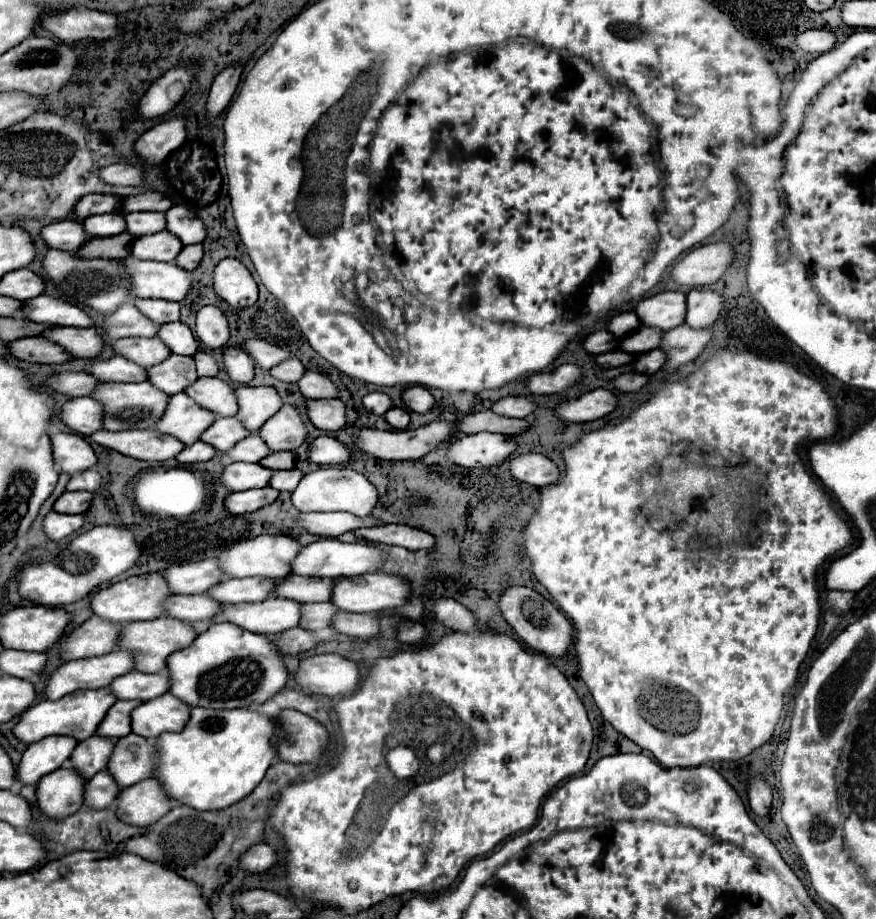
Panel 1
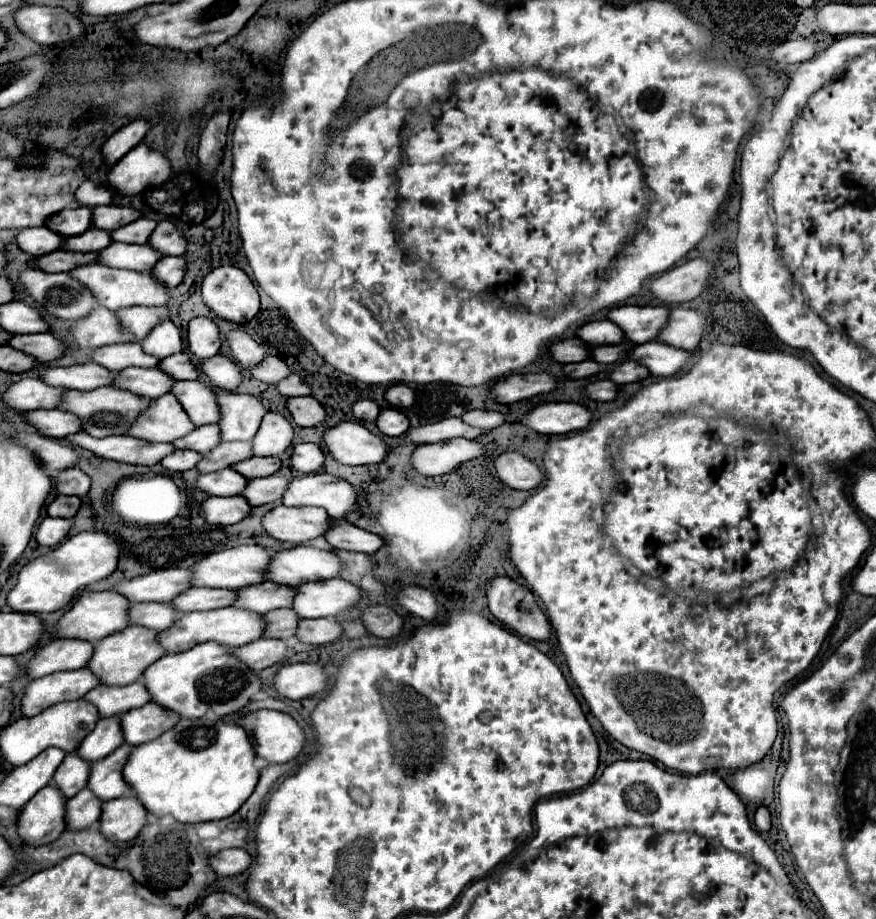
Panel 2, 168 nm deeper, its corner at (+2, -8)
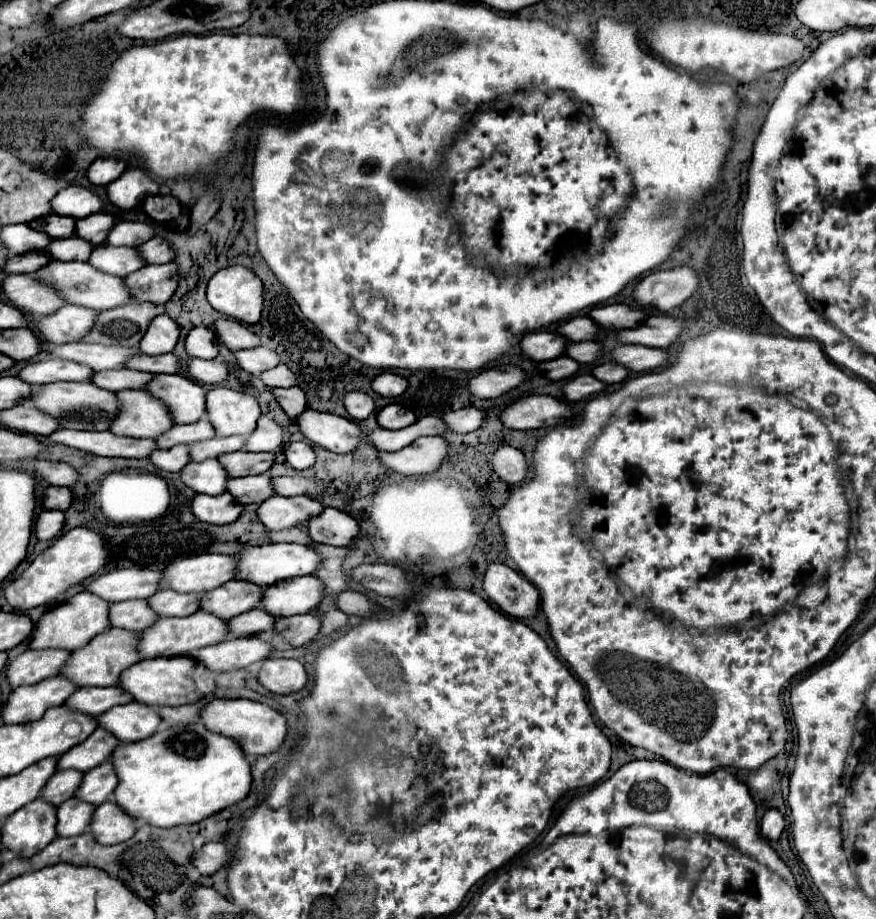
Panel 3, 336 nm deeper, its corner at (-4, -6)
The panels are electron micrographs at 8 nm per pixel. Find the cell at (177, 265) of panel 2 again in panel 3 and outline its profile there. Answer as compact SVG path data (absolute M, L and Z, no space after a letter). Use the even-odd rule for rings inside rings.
M173 262L161 266L143 266L125 278L125 286L133 300L165 304L177 288L177 266Z

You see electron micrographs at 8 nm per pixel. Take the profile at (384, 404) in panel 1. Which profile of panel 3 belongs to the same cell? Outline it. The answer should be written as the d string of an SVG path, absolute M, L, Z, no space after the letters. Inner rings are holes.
M357 390L347 392L343 398L343 404L345 404L347 414L353 420L365 420L369 414L375 412L375 404L373 404L371 396L365 392L357 392Z

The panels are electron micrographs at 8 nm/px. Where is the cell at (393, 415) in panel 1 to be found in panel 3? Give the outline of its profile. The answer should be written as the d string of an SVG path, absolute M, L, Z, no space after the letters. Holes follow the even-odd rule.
M387 404L385 408L381 408L377 412L377 422L381 428L387 428L387 430L399 430L399 428L407 428L415 422L415 414L401 406L401 404Z

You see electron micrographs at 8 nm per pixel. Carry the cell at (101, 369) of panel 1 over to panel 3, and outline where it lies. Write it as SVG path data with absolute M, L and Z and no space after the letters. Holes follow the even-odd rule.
M53 358L53 360L41 360L41 362L31 362L23 366L23 370L17 374L23 382L27 384L49 384L49 382L85 382L93 376L93 370L89 366L81 366L77 362Z

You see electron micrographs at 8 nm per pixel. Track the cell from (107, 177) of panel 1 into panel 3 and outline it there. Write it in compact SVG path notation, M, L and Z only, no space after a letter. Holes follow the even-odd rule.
M69 186L53 196L51 202L51 212L61 214L61 216L71 216L75 220L87 218L89 214L95 214L103 208L101 200L97 194L83 186Z

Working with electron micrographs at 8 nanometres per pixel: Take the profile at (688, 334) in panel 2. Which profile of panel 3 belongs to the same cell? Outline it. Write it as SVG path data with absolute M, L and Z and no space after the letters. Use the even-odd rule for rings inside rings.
M649 316L637 328L619 330L617 340L621 344L643 344L651 348L667 348L681 332L681 320L671 316Z

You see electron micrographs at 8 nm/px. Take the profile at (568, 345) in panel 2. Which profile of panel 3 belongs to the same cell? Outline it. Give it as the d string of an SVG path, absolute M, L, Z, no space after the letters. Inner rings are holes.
M529 332L521 340L521 352L535 362L545 362L549 358L553 360L565 354L567 344L569 340L555 332Z

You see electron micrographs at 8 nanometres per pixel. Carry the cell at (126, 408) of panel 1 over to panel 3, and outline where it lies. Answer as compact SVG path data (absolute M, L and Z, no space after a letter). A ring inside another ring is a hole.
M53 382L45 386L35 386L29 402L37 410L57 418L61 428L73 428L73 430L107 430L115 414L119 412L119 402L115 394L97 388L91 382Z

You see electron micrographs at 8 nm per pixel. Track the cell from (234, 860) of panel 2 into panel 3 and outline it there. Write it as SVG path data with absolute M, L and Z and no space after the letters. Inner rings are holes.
M209 842L209 844L203 844L199 850L193 852L193 858L191 858L191 864L203 874L203 876L211 876L215 874L223 862L229 858L229 850L225 844L221 842Z

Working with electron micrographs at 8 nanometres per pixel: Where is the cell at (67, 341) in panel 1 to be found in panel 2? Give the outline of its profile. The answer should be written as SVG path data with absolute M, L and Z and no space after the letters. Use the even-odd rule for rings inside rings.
M45 332L45 334L17 334L9 340L9 346L35 356L41 362L51 362L65 356L65 344L59 336Z

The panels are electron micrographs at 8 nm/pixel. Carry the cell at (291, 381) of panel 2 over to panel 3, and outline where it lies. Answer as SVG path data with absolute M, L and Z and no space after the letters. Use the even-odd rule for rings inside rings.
M279 364L273 370L265 370L265 374L259 374L259 378L269 388L291 388L291 386L297 386L295 374L285 364Z

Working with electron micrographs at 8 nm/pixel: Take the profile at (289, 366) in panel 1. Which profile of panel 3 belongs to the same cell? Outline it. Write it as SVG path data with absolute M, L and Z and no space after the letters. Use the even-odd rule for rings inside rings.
M257 346L255 350L237 350L233 352L233 356L237 358L239 366L249 374L261 374L269 368L275 368L281 362L273 350L263 346Z

